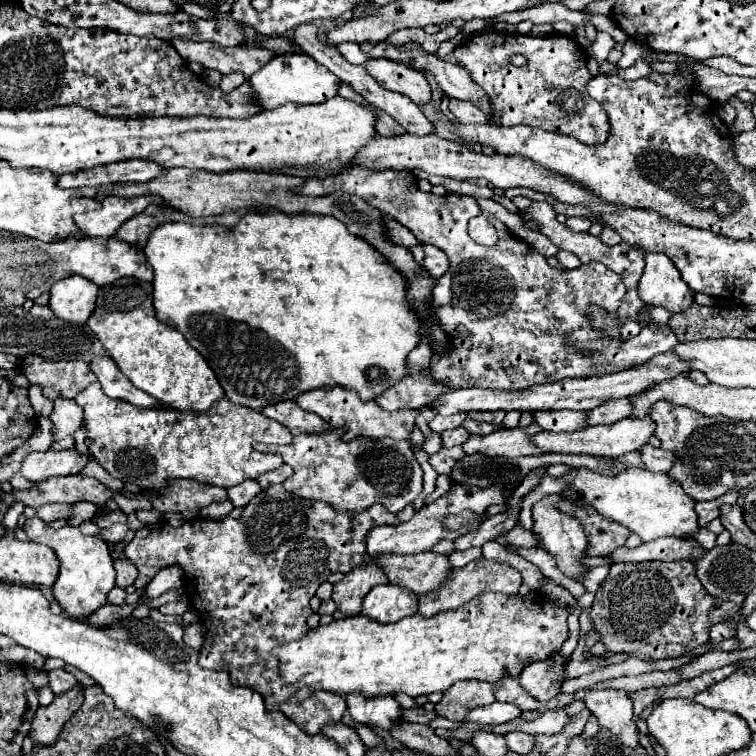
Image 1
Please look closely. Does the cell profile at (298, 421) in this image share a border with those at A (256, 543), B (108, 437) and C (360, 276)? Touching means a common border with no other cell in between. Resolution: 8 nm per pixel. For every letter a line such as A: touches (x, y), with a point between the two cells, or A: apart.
A: apart
B: touches (279, 422)
C: touches (276, 403)

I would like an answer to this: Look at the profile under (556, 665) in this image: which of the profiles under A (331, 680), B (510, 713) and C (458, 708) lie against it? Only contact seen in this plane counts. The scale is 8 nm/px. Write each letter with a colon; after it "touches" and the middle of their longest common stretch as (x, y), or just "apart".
A: touches (536, 660)
B: apart
C: apart

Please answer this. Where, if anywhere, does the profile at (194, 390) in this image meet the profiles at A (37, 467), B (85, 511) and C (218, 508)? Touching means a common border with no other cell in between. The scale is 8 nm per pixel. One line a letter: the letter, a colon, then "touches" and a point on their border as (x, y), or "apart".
A: apart
B: apart
C: apart

